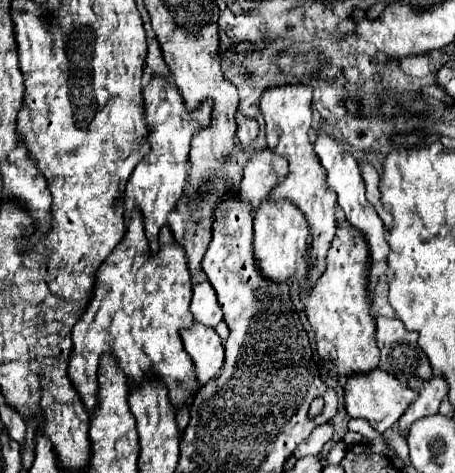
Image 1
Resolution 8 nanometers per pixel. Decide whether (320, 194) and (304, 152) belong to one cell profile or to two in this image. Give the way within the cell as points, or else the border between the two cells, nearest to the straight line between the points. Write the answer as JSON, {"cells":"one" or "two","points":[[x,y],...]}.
{"cells":"one","points":[[312,173]]}

